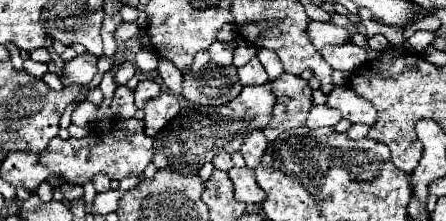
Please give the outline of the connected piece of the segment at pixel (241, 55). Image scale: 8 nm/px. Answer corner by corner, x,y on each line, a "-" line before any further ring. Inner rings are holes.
242,43
242,45
238,45
238,47
234,49
234,61
232,61
232,65
234,65
234,67
242,67
242,65
244,65
246,61
250,61
254,55
256,55
256,47
250,47
250,45

